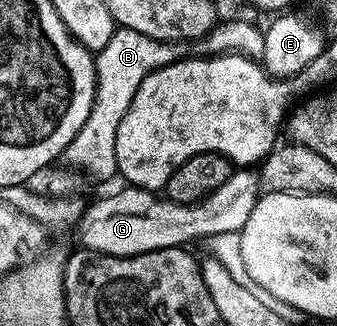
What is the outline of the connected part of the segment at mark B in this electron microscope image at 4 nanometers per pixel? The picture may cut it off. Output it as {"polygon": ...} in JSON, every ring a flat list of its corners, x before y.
{"polygon":[[226,20,219,21,214,29,206,36,195,40,184,39,182,41,158,41,152,37,144,36,140,32,124,27,117,27,112,35,110,43,100,50,94,58,96,63,96,90,95,98,92,100,91,110,86,122,82,124,71,142,67,144,62,153,65,163,72,168,78,169,81,173,98,176,104,180,113,178,117,175,117,153,114,152,114,144,117,143,117,128,122,116,129,110,130,101,134,98,141,80,156,67,169,66,172,63,180,62,183,58,192,57,212,57,213,54,220,53,241,53,248,58,260,60,264,54,264,30,246,20]]}

